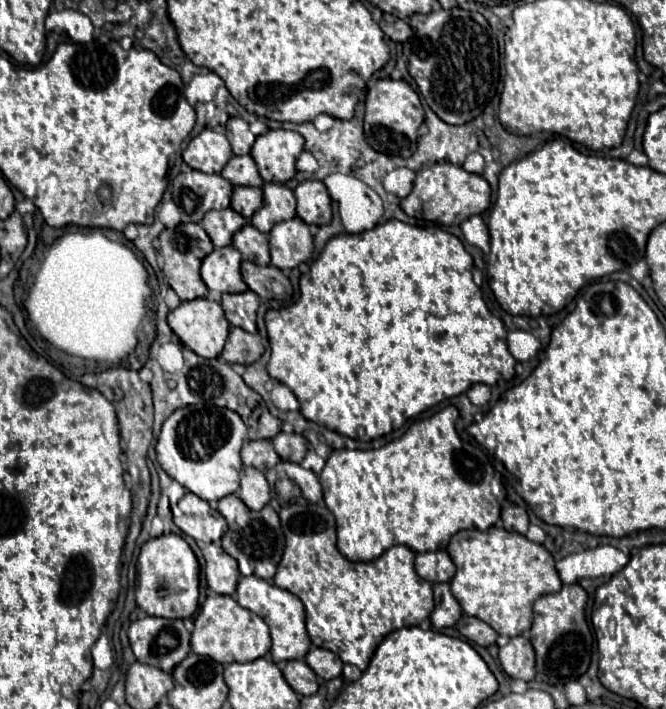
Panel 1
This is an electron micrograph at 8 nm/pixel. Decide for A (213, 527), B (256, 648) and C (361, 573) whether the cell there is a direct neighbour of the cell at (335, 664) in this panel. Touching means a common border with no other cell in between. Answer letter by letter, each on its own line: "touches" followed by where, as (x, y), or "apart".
A: apart
B: apart
C: touches (330, 651)

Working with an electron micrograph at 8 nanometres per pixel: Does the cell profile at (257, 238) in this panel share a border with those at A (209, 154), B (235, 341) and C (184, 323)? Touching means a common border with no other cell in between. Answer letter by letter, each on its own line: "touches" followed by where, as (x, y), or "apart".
A: apart
B: apart
C: apart

